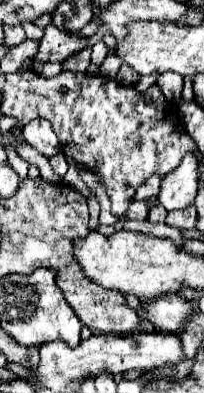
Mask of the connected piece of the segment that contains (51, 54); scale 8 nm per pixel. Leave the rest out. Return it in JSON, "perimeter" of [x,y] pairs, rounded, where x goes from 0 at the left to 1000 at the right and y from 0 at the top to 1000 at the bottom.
{"perimeter":[[[250,59],[221,74],[221,89],[191,115],[191,140],[172,140],[172,150],[309,160],[328,145],[397,130],[417,115],[426,115],[426,94],[397,94],[397,89],[377,94],[368,84],[299,79]]]}

